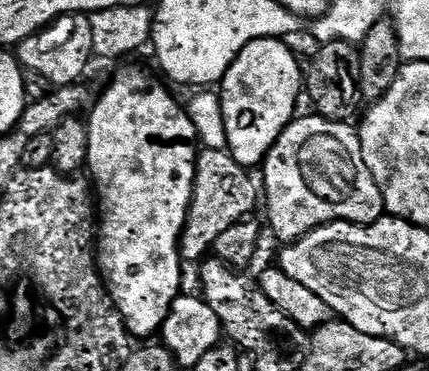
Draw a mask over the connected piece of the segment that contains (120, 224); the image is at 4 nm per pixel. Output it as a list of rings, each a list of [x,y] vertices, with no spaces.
[[[126,66],[107,84],[106,91],[99,98],[97,95],[88,110],[85,165],[90,170],[89,177],[96,191],[98,268],[110,297],[114,299],[114,306],[126,322],[127,331],[135,339],[157,335],[180,297],[178,289],[182,286],[184,269],[180,243],[194,195],[194,177],[200,169],[196,128],[183,103],[181,106],[170,95],[171,87],[162,82],[157,82],[148,71],[138,66]]]

